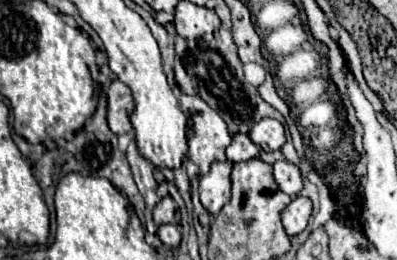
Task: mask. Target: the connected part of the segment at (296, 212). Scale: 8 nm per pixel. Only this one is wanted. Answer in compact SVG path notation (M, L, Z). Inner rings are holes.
M298 196L290 202L290 206L282 212L282 224L288 236L300 234L308 226L308 218L312 214L312 202L310 198Z

